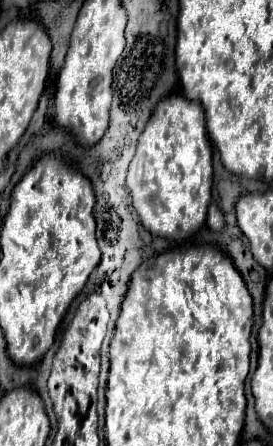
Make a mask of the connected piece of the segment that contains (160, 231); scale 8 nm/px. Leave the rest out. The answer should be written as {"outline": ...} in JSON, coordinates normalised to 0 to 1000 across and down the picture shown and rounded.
{"outline":[[[615,213],[579,231],[535,294],[513,303],[462,415],[520,504],[579,531],[659,540],[755,500],[777,446],[777,325],[733,231],[674,213]]]}

